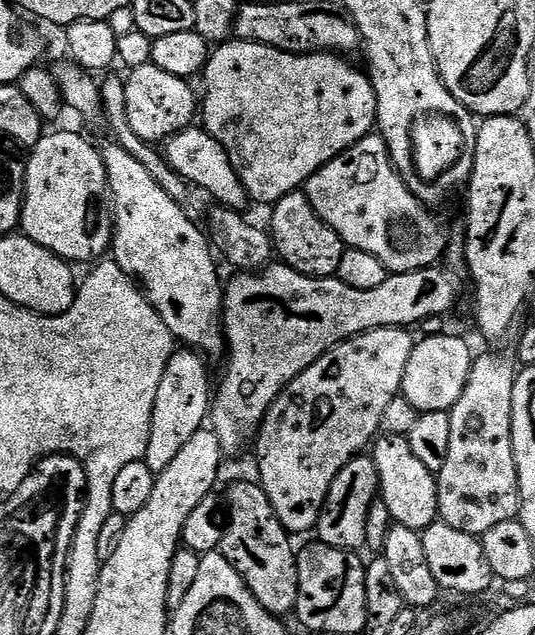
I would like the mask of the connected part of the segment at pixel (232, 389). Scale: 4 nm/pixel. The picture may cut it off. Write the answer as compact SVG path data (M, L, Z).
M271 264L262 267L260 270L253 272L238 272L233 275L235 278L231 282L227 281L224 286L222 295L222 329L226 336L226 345L228 349L224 354L224 363L226 362L226 371L222 374L222 383L217 383L216 393L212 398L212 405L208 415L209 425L212 427L214 434L218 438L218 444L222 448L223 455L230 456L234 454L246 441L253 439L257 435L262 422L266 418L266 414L270 410L273 402L280 397L286 385L292 380L296 380L296 376L300 376L312 364L316 364L316 360L320 360L320 356L324 356L342 342L347 342L350 338L355 338L358 334L363 334L369 330L376 328L388 328L389 326L400 326L403 328L414 328L417 322L426 322L429 318L438 318L441 314L446 314L454 306L454 301L458 298L458 286L454 283L454 278L450 274L445 274L442 268L431 268L429 270L417 270L416 272L408 272L407 274L390 274L384 284L380 284L380 288L372 288L371 290L357 290L356 288L348 288L348 284L344 284L337 278L309 278L300 272L293 270L291 266L285 264Z

